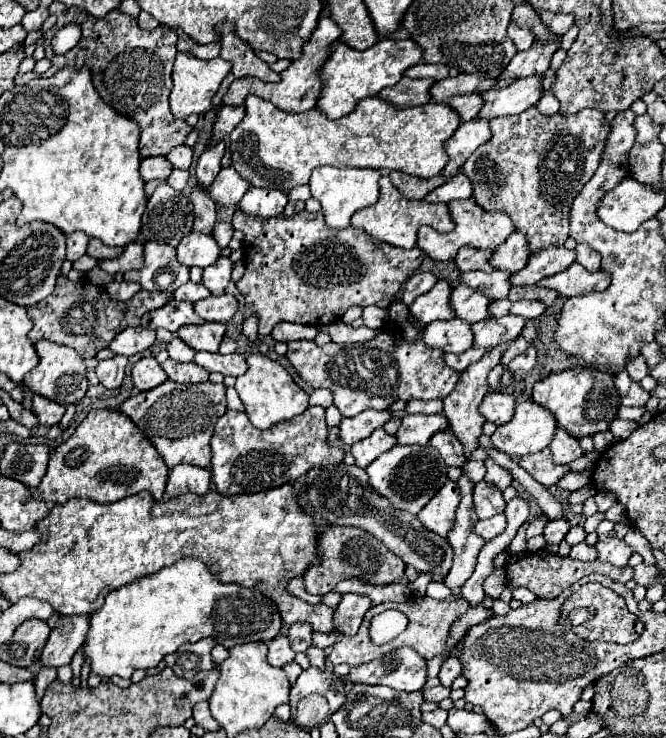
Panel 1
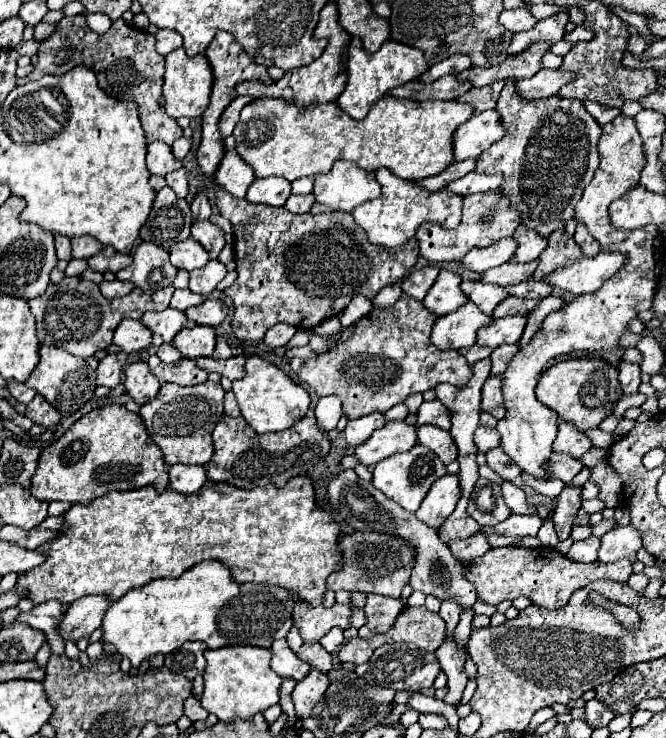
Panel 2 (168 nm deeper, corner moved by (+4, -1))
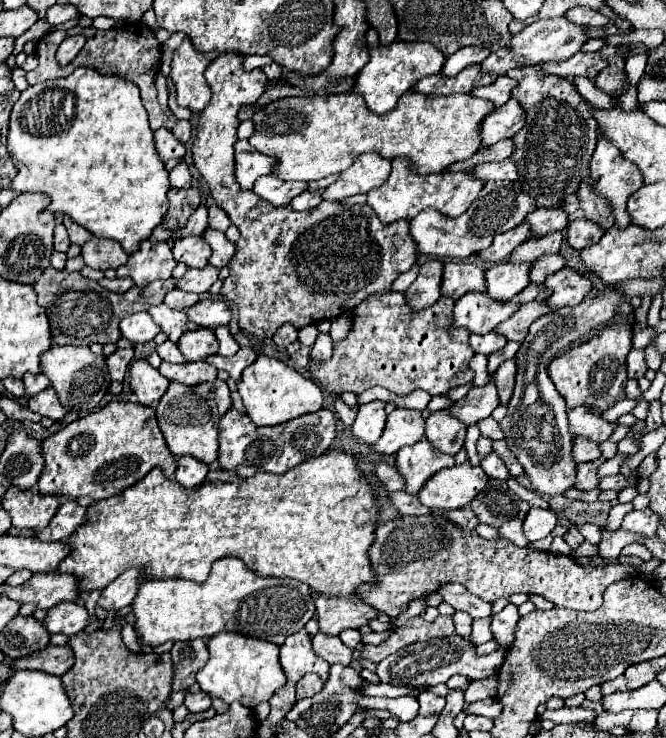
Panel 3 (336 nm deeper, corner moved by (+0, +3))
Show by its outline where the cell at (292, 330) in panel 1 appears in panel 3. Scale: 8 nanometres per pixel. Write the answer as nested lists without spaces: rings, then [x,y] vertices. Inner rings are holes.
[[[282,324],[278,330],[276,330],[276,334],[272,336],[272,340],[278,344],[278,346],[288,346],[290,342],[294,342],[298,338],[298,330],[292,326],[292,324]]]

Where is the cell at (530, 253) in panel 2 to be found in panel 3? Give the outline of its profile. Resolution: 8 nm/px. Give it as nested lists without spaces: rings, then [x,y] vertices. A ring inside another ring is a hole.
[[[538,208],[526,216],[526,222],[530,224],[532,238],[542,238],[552,232],[562,232],[568,224],[568,216],[564,210],[552,210],[552,208]]]

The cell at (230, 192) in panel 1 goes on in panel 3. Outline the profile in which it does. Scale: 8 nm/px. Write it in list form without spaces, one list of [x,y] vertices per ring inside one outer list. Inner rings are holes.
[[[238,140],[234,150],[236,150],[236,170],[234,170],[234,176],[236,176],[236,182],[240,184],[242,190],[252,190],[254,182],[260,176],[272,174],[274,158],[268,158],[266,154],[262,154],[258,150],[252,150],[248,140]]]

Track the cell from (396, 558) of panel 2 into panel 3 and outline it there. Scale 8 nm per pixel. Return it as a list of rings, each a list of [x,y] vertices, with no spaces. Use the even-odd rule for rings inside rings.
[[[440,514],[432,516],[398,516],[390,522],[384,522],[374,532],[374,542],[370,546],[370,562],[372,572],[376,576],[374,582],[360,584],[358,596],[372,608],[396,618],[412,598],[422,598],[434,592],[442,582],[458,582],[466,586],[470,594],[480,596],[484,602],[496,602],[500,598],[508,598],[516,592],[524,594],[540,594],[550,600],[556,608],[570,608],[570,610],[596,610],[602,606],[602,594],[606,586],[612,582],[636,576],[636,566],[628,562],[616,562],[606,566],[580,566],[572,556],[558,556],[552,552],[538,552],[532,548],[520,548],[506,538],[500,540],[484,540],[476,532],[462,536],[460,528],[442,518]]]

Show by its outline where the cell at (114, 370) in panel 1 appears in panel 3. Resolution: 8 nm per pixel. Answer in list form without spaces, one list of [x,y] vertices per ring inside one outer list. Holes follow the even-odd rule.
[[[124,348],[124,350],[116,350],[114,354],[110,354],[106,358],[106,364],[108,364],[108,372],[110,372],[110,378],[114,382],[122,382],[124,380],[124,374],[126,374],[126,368],[130,364],[130,360],[134,358],[134,348]]]

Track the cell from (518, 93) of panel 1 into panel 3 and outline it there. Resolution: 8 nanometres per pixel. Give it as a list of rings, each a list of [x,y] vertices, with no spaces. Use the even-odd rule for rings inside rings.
[[[578,52],[574,54],[572,58],[568,60],[562,60],[562,62],[550,62],[550,64],[544,64],[542,66],[542,72],[544,74],[554,74],[554,76],[560,76],[560,78],[568,78],[568,80],[574,80],[576,76],[584,76],[588,80],[594,80],[596,74],[606,66],[606,60],[598,58],[598,54],[584,54],[584,52]]]

